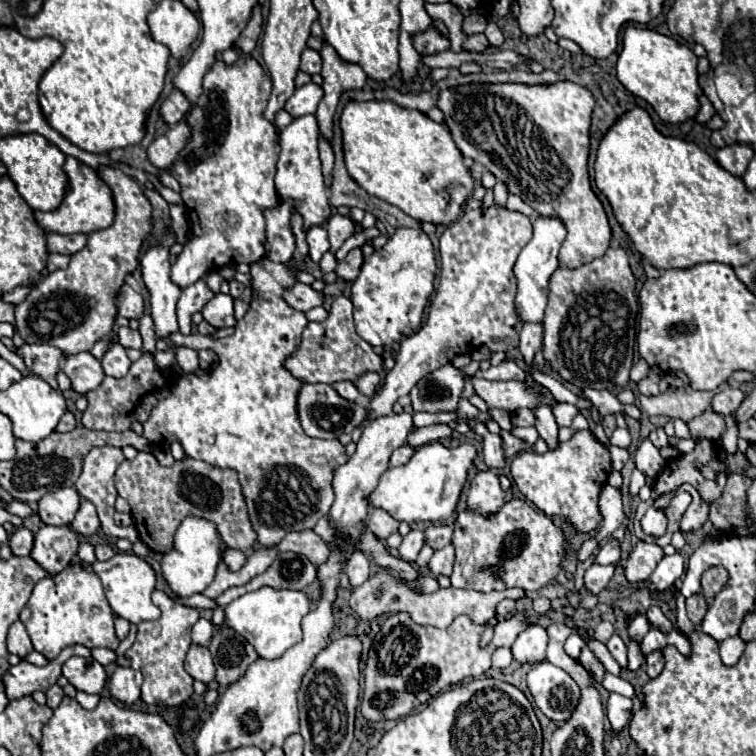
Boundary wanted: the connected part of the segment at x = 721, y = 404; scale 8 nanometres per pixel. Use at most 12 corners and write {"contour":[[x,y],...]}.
{"contour":[[735,387],[713,397],[711,407],[719,415],[731,413],[743,403],[743,391]]}

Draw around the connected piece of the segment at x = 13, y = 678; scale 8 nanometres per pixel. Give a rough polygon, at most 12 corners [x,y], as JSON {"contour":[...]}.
{"contour":[[71,645],[45,667],[27,661],[1,677],[13,699],[47,691],[57,683],[65,659],[89,657],[83,645]]}

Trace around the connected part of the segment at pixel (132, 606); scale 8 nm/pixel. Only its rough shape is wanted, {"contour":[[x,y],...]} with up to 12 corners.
{"contour":[[135,553],[91,567],[113,613],[129,623],[161,615],[155,571]]}

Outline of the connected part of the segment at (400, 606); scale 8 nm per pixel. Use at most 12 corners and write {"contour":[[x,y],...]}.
{"contour":[[387,569],[351,591],[363,623],[405,611],[419,625],[447,629],[461,613],[495,617],[519,587],[479,593],[452,586],[423,595]]}

